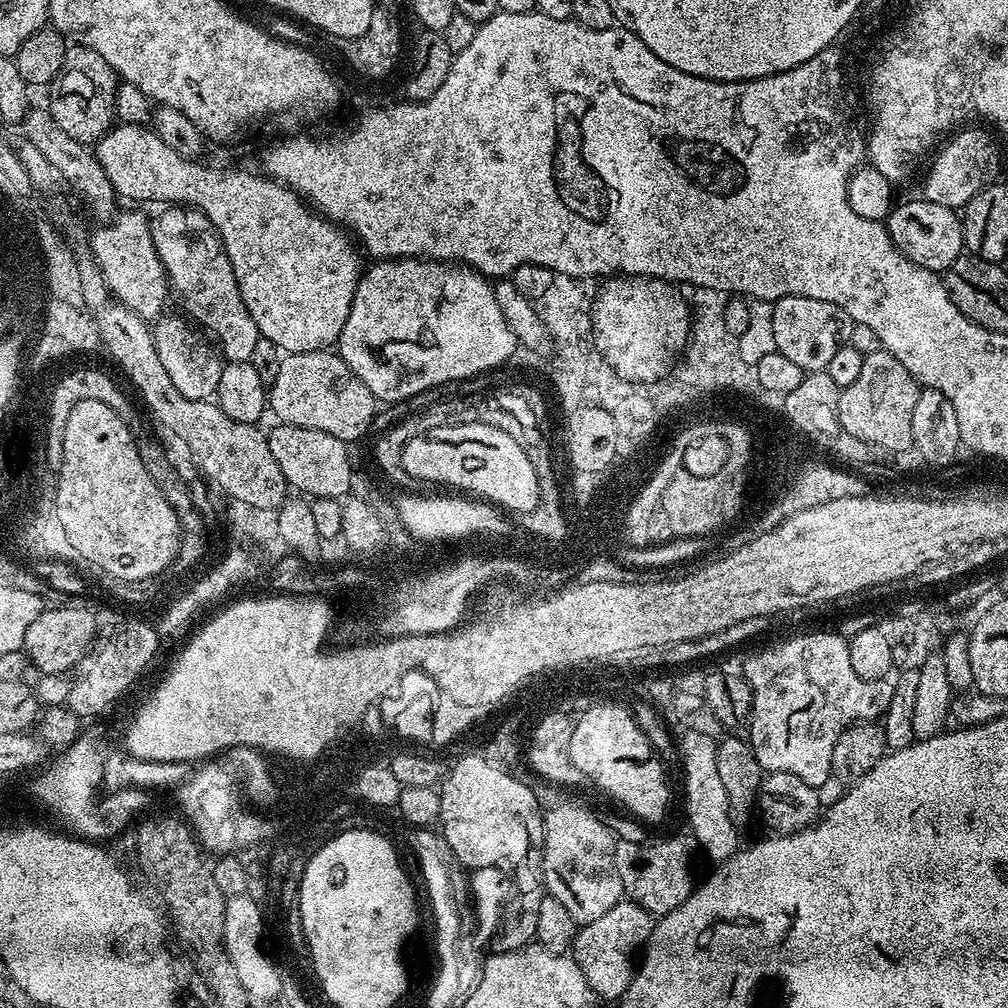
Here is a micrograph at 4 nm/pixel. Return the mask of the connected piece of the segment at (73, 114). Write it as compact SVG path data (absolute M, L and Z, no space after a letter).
M72 44L64 59L64 71L58 80L50 85L52 104L50 111L54 122L78 142L95 145L117 123L116 92L118 77L116 71L94 50L81 44Z

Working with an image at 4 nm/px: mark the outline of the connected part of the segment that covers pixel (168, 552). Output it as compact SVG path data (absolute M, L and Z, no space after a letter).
M97 400L78 402L78 406L68 412L66 420L68 453L60 479L60 520L63 528L68 528L68 536L72 536L72 544L76 544L88 560L96 560L96 564L112 568L112 572L119 576L147 575L152 581L152 572L167 573L175 565L176 555L180 552L180 520L150 478L146 466L142 466L136 440L126 422L110 410L106 402Z

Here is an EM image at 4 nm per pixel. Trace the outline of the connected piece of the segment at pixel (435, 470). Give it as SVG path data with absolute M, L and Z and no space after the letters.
M449 423L447 427L436 426L426 434L418 434L418 438L410 438L410 442L406 442L402 450L402 466L406 474L413 476L417 482L424 483L425 480L428 484L449 484L452 487L449 489L471 494L481 501L492 496L492 500L512 504L512 508L518 510L530 509L532 504L536 504L539 494L538 475L532 476L532 468L529 468L530 458L526 458L526 450L522 450L522 446L518 446L518 442L510 438L510 434L489 424Z

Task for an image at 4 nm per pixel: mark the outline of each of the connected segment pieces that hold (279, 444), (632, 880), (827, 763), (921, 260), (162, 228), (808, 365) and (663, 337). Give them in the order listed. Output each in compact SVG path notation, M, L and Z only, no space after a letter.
M277 423L275 427L269 427L266 432L270 454L274 454L274 462L278 462L278 470L282 470L289 489L296 491L297 488L300 491L297 493L315 499L344 498L352 492L350 478L354 457L348 453L349 445L345 441L306 426Z
M687 835L684 836L672 836L669 840L656 840L653 844L639 844L636 840L624 840L624 838L616 841L618 878L622 878L624 895L631 903L642 906L647 912L652 913L653 917L659 918L665 916L667 912L673 912L678 906L682 906L686 898L690 898L690 894L698 887L698 880L696 880L698 852L693 841Z
M808 632L805 636L784 640L773 648L764 648L745 662L742 675L752 687L752 714L746 721L746 739L754 750L754 758L758 758L765 773L794 774L817 790L823 789L823 784L833 779L834 742L838 742L845 728L879 721L890 706L890 698L894 698L891 679L858 678L854 666L850 666L848 640L836 632Z
M908 200L905 204L897 203L888 215L886 227L894 246L910 262L926 270L943 274L965 251L964 225L961 217L952 208L939 204L936 200Z
M168 206L163 211L164 213L157 220L151 221L151 225L158 258L162 258L162 266L168 275L169 289L174 293L175 299L177 296L184 303L185 310L183 309L183 311L197 325L205 324L220 339L218 348L225 361L251 361L254 346L258 346L262 337L258 326L254 326L254 318L250 318L250 314L242 302L242 294L238 290L238 282L234 278L234 270L230 266L230 258L226 254L223 242L220 241L219 234L216 233L215 226L204 217L203 212L192 206Z
M787 296L773 303L772 313L776 351L802 366L805 374L825 371L830 358L850 338L853 325L850 314L846 314L842 306L834 306L834 302L822 302L822 298Z
M617 274L599 285L592 308L594 344L621 381L650 385L662 379L687 345L689 303L675 283L651 276Z

